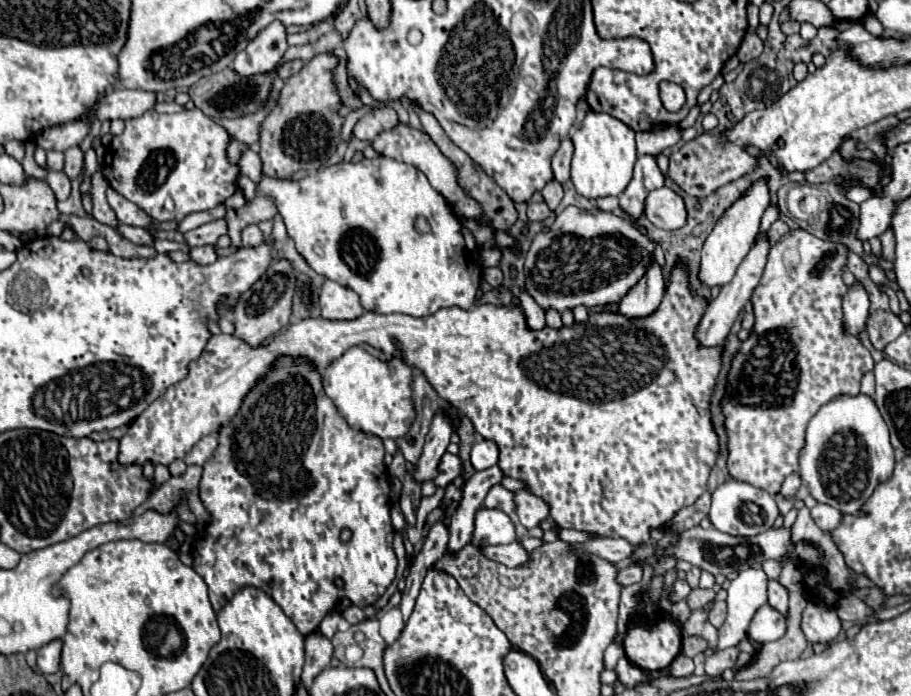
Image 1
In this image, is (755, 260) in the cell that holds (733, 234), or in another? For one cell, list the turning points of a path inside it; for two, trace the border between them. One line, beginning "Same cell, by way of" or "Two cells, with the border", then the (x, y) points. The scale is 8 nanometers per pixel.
Two cells, with the border (721, 287), (731, 282), (739, 264), (745, 259), (751, 246), (754, 244)

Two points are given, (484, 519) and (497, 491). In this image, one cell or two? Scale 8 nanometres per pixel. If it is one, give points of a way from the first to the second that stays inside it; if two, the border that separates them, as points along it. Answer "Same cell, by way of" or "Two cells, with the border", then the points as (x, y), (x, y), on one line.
Two cells, with the border (482, 507), (488, 509), (498, 508), (499, 510), (505, 512), (505, 514), (508, 514)

